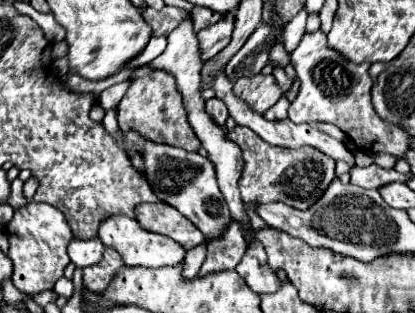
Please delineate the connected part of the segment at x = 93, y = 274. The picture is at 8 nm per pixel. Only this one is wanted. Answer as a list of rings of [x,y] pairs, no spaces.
[[[105,248],[105,254],[103,254],[103,260],[95,266],[89,266],[83,270],[83,282],[85,282],[85,288],[91,290],[91,292],[101,292],[109,286],[113,274],[125,266],[121,256],[117,256],[117,252],[113,248]]]

